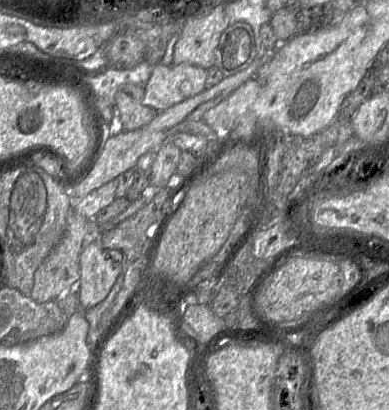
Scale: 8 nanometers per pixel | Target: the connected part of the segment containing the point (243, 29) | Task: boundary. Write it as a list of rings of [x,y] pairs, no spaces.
[[[245,22],[228,25],[222,32],[215,49],[215,66],[231,76],[251,64],[258,57],[254,32]]]

